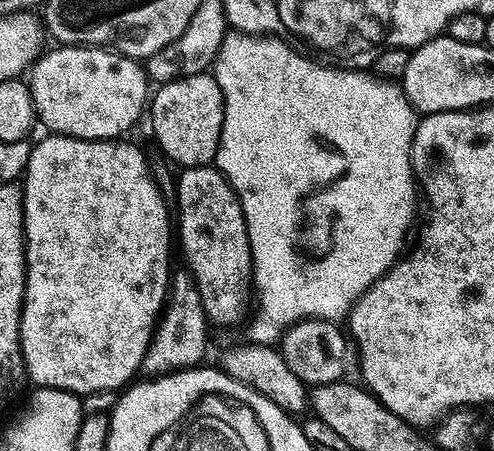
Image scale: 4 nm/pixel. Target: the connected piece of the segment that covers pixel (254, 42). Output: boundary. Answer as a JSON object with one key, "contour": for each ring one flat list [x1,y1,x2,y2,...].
{"contour":[[230,31,230,32,227,32,227,35,226,35,226,37,225,37,225,39,224,39,224,40,222,40,222,46,221,46,221,47,220,47,220,51,219,51,219,52,218,52,218,57,217,57,217,59,215,59,215,60,214,60,214,64,213,64,213,66,212,66,212,76,213,76,213,77,214,77,214,78,216,78,216,80,218,80,218,86,219,86,219,87,220,87,220,91,221,91,221,92,222,92,222,102,223,102,223,103,224,103,224,123,223,123,223,124,222,124,222,141,221,141,221,143,219,143,219,145,218,145,218,156,217,156,217,158,216,158,216,165,217,165,217,168,219,168,219,169,221,169,221,171,222,171,222,174,224,174,224,176,226,176,226,179,227,179,227,181,229,181,229,183,230,183,230,185,231,185,231,186,232,186,232,187,233,187,233,189,234,189,234,191,235,191,235,193,237,193,237,195,238,195,238,202,239,202,239,203,241,203,241,205,242,205,242,210,243,210,243,211,244,211,244,223,245,223,245,224,246,224,246,230,247,230,247,231,248,231,248,243,249,243,249,244,250,244,250,253,251,253,251,254,252,254,252,255,253,255,253,256,254,256,254,275,253,275,253,278,252,278,252,283,253,283,253,286,254,286,254,287,255,287,255,288,256,288,256,297,257,297,257,300,258,300,258,297,259,297,259,299,260,299,260,305,261,305,261,307,262,307,262,314,260,314,260,315,259,315,259,317,258,317,258,321,257,321,257,322,256,322,256,323,255,323,255,325,254,325,254,327,253,327,253,328,252,328,252,329,251,329,251,331,250,331,250,337,249,337,249,340,250,340,250,341,251,341,251,342,254,342,254,343,257,343,257,344,259,344,259,345,265,345,265,346,269,346,269,345,270,345,270,344,271,344,271,343,274,343,274,342,277,342,277,341,278,341,278,340,279,340,279,338,281,338,281,336,282,336,282,334,283,334,283,332,284,332,284,330,285,330,285,329,286,329,286,328,287,328,287,327,288,327,288,326,290,326,290,325,292,325,292,324,293,324,293,323,294,323,294,322,296,322,296,321,298,321,298,320,301,320,301,319,305,319,305,318,307,318,307,317,320,317,320,318,322,318,322,320,323,320,323,321,333,321,333,322,335,322,335,323,338,323,338,322,341,322,341,320,340,320,340,319,341,319,341,317,342,317,342,320,343,320,343,318,345,318,345,317,346,317,346,316,347,316,347,314,349,314,349,312,350,312,350,310,351,310,351,309,353,309,353,307,354,307,354,302,355,302,355,301,357,301,357,300,358,300,358,298,359,298,359,297,361,297,361,296,362,296,362,294,364,294,364,293,366,293,366,292,367,292,367,291,368,291,368,290,369,290,369,289,371,289,371,288,372,288,372,287,373,287,373,285,375,285,375,284,376,284,376,282,378,282,378,281,379,281,379,279,381,279,381,278,382,278,382,277,383,277,383,276,384,276,384,274,385,274,385,273,386,273,386,272,387,272,387,271,388,271,388,270,389,270,389,269,391,269,391,267,392,267,392,266,393,266,393,265,394,265,394,260,395,260,395,259,396,259,396,255,397,255,397,253,398,253,398,244,399,244,399,243,400,243,400,234,401,234,401,232,402,232,402,231,403,231,403,229,404,229,404,226,406,226,406,225,407,225,407,224,408,224,408,221,409,221,409,219,410,219,410,208,411,208,411,207,413,207,413,206,414,206,414,193,413,193,413,191,412,191,412,186,411,186,411,185,409,185,409,184,408,184,408,167,407,167,407,165,406,165,406,145,407,145,407,143,408,143,408,127,410,127,410,128,411,128,411,129,414,129,414,128,415,128,415,127,416,127,416,126,417,126,417,125,418,125,418,124,417,124,417,122,414,122,414,121,412,121,412,117,410,117,410,113,411,113,411,114,412,114,412,106,411,106,411,103,410,103,410,101,408,101,408,100,406,100,406,93,405,93,405,91,404,91,404,89,403,89,403,86,402,86,402,85,401,85,401,84,398,84,398,83,396,83,396,85,393,85,393,83,392,83,392,82,390,82,390,81,393,81,393,80,390,80,390,79,387,79,387,78,386,78,386,77,385,77,385,76,382,76,382,75,375,75,375,74,374,74,374,73,373,73,373,72,371,72,371,73,372,73,372,74,370,74,370,73,361,73,361,71,360,71,360,70,358,70,358,69,333,69,333,67,332,67,332,66,330,66,330,65,321,65,321,63,320,63,320,62,318,62,318,61,313,61,313,59,312,59,312,58,310,58,310,57,305,57,305,55,304,55,304,54,302,54,302,53,297,53,297,51,296,51,296,50,294,50,294,49,293,49,293,47,292,47,292,46,290,46,290,45,289,45,289,43,288,43,288,42,286,42,286,41,281,41,281,39,280,39,280,38,278,38,278,37,262,37,262,36,266,36,266,35,259,35,259,34,258,34,258,33,257,33,257,32,254,32,254,31]]}

